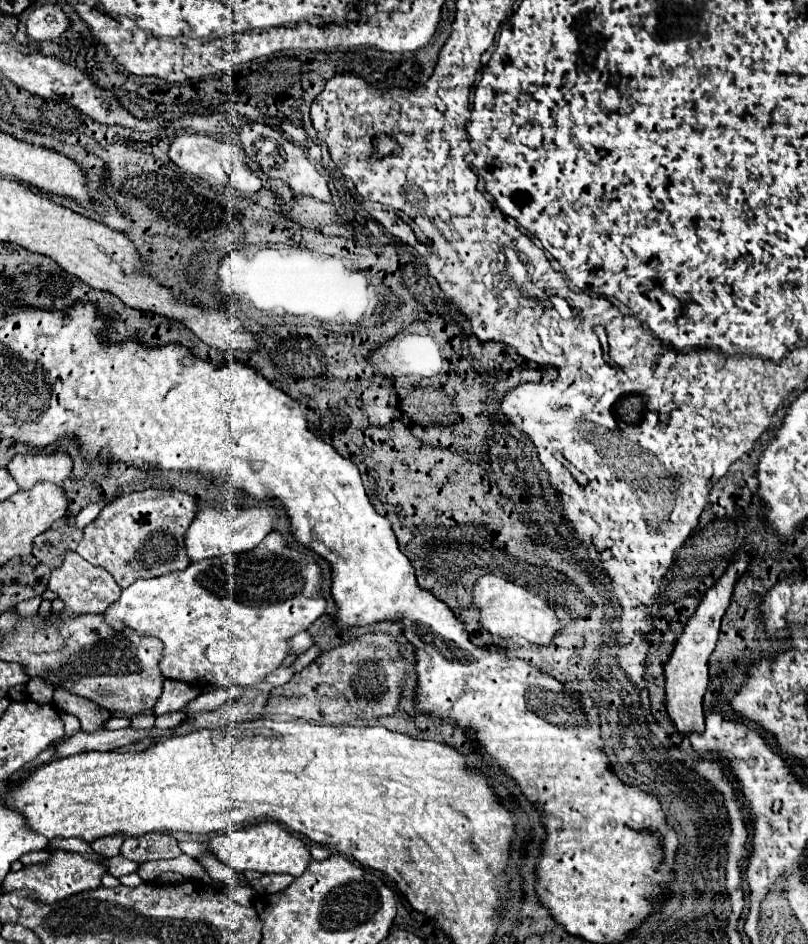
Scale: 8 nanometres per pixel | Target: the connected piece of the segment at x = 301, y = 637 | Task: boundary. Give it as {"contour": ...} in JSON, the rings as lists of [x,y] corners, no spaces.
{"contour":[[[299,633],[299,635],[295,635],[291,641],[289,641],[289,645],[291,645],[291,649],[297,653],[301,653],[301,651],[305,651],[305,649],[309,649],[311,645],[313,645],[313,637],[309,635],[309,633]]]}

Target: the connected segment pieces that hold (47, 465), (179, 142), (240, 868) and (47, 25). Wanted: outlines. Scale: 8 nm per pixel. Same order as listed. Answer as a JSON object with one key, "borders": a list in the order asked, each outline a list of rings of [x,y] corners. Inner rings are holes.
{"borders":[[[[25,451],[17,453],[7,465],[19,483],[19,489],[31,489],[39,481],[63,485],[71,473],[71,457],[67,451]]],[[[183,133],[171,143],[169,157],[183,171],[199,175],[201,179],[205,179],[209,183],[225,183],[227,181],[241,193],[257,193],[261,189],[261,179],[247,167],[245,153],[239,143],[219,141],[209,135],[199,135],[199,133]]],[[[265,821],[265,823],[253,825],[253,827],[235,829],[235,831],[217,835],[211,839],[211,849],[225,865],[235,869],[237,873],[253,869],[259,873],[289,873],[289,875],[297,877],[307,869],[307,865],[311,861],[311,853],[307,851],[305,843],[299,837],[295,837],[293,833],[285,831],[285,827],[281,827],[279,823],[273,823],[273,821],[269,821],[269,823]]],[[[53,3],[37,7],[26,21],[26,33],[32,40],[42,42],[57,39],[71,25],[69,15]],[[53,15],[53,19],[49,19]]]]}

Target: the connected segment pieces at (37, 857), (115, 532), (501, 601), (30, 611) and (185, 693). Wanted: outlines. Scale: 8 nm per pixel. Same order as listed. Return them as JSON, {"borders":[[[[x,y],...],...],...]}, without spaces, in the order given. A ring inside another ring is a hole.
{"borders":[[[[35,851],[35,853],[27,853],[27,855],[23,855],[19,861],[23,863],[23,865],[37,865],[37,863],[45,863],[47,859],[49,859],[49,851]]],[[[147,489],[119,497],[107,505],[99,517],[83,529],[83,539],[76,552],[95,567],[103,567],[113,575],[119,587],[127,587],[137,579],[151,579],[185,569],[187,561],[185,531],[197,513],[197,501],[183,491]]],[[[485,575],[473,585],[473,603],[479,607],[481,625],[489,629],[491,635],[499,635],[507,639],[523,637],[535,645],[549,645],[553,637],[563,629],[549,601],[541,599],[539,595],[529,593],[521,585],[515,585],[495,575]]],[[[41,599],[23,601],[23,603],[19,603],[19,605],[17,605],[17,611],[19,611],[23,617],[31,617],[31,615],[35,615],[35,613],[37,613],[37,609],[39,609],[39,603],[41,603]]],[[[165,679],[163,681],[163,693],[155,705],[155,715],[171,713],[171,711],[185,711],[185,707],[197,697],[199,697],[199,689],[195,689],[187,683]]]]}

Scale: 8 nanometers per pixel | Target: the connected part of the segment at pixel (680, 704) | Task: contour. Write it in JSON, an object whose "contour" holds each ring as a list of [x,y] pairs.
{"contour":[[[739,551],[735,555],[733,563],[729,565],[727,573],[701,599],[695,615],[689,619],[687,627],[683,629],[683,633],[681,633],[677,645],[675,645],[675,651],[673,651],[671,659],[669,659],[669,663],[665,665],[667,711],[669,711],[669,717],[673,719],[677,731],[681,735],[691,733],[693,729],[703,731],[703,727],[705,727],[703,725],[703,695],[705,695],[707,685],[709,685],[709,665],[707,665],[709,663],[709,655],[715,649],[717,635],[719,635],[719,623],[721,623],[721,617],[723,617],[725,609],[729,607],[733,585],[743,575],[747,565],[749,565],[749,555],[745,551]]]}

